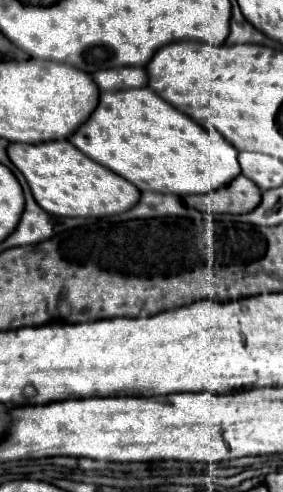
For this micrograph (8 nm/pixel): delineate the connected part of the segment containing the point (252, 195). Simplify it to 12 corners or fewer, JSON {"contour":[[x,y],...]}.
{"contour":[[240,175],[212,193],[186,195],[206,213],[248,213],[260,187]]}

